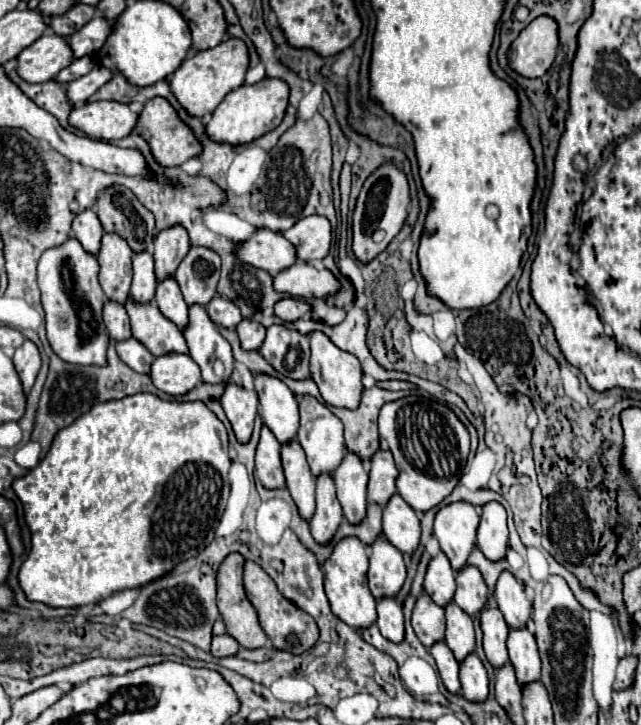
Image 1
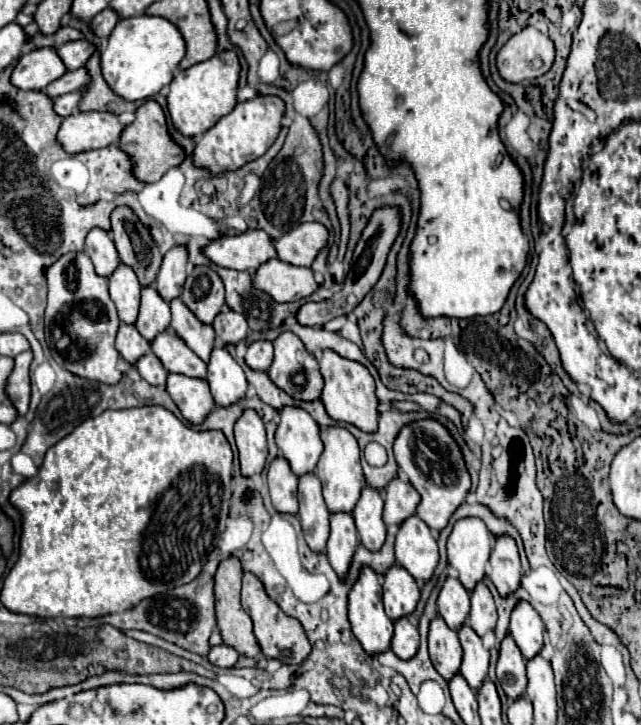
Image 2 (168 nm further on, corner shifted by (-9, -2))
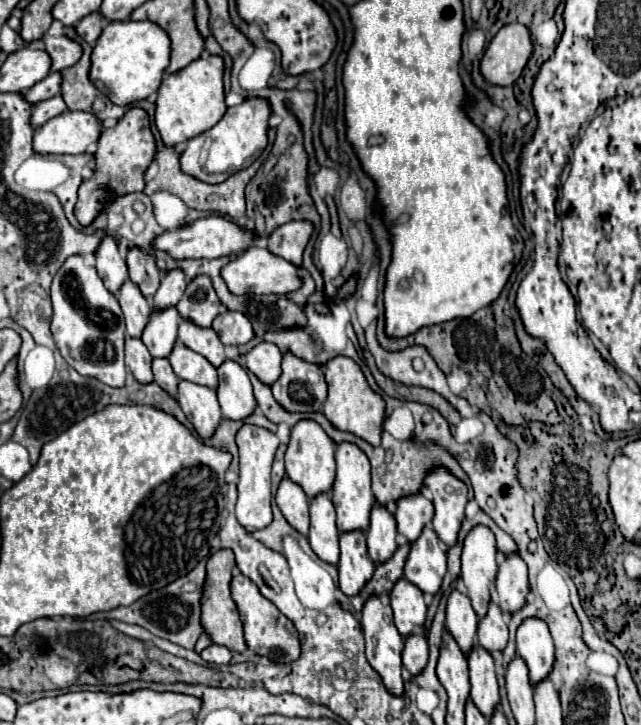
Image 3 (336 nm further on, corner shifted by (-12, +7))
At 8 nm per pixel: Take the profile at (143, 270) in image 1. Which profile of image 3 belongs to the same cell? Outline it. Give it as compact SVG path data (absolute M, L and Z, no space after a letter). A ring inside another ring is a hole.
M174 306L162 312L152 312L152 318L142 334L142 342L146 344L152 358L170 356L178 336L178 322L180 322L180 316L176 314Z

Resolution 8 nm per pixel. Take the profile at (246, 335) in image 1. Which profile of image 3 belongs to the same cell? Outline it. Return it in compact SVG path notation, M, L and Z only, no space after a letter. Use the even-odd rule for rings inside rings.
M268 342L254 346L246 354L246 368L250 372L254 372L256 378L260 382L264 382L266 386L272 386L280 378L280 374L282 374L280 362L282 362L282 354L280 354L278 346L268 344Z

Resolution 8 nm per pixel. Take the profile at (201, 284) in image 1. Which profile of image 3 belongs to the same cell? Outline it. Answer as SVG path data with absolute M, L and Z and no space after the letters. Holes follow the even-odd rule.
M198 276L188 284L176 310L180 318L190 320L200 328L210 328L212 320L220 314L220 306L222 304L216 298L212 282L206 276Z

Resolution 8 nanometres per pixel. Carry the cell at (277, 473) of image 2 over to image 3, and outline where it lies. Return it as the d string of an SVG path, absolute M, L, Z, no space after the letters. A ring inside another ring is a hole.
M284 478L276 492L276 504L282 510L288 524L296 532L306 536L308 526L310 526L310 514L308 514L310 500L304 494L304 490L300 490L300 486L296 486L294 482L288 482L288 478Z

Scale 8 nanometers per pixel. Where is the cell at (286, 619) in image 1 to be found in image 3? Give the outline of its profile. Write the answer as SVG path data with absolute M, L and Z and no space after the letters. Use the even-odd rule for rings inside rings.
M236 568L232 572L230 594L238 608L238 614L244 626L244 640L250 652L258 656L266 656L272 662L282 662L282 664L294 662L300 656L300 640L292 622L288 622L288 618L284 618L284 614L280 614L280 610L276 610L276 606L272 606L272 602L268 602L260 594L260 590L256 590L256 584L250 582L246 576L242 576Z

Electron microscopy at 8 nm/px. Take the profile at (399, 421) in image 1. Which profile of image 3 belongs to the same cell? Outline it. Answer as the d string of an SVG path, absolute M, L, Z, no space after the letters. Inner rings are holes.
M436 468L426 476L426 486L434 496L434 532L450 548L458 542L458 532L464 520L464 508L468 502L468 488L454 478L446 468Z

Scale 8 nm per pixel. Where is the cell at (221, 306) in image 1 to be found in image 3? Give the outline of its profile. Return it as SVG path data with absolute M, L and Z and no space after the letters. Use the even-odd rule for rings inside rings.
M232 310L220 312L212 324L212 330L218 334L222 344L226 346L240 346L254 338L250 320L244 318L244 314L232 312Z

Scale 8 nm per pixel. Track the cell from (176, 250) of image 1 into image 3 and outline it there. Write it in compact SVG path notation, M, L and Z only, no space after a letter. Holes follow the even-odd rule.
M172 270L166 276L162 276L160 288L152 300L152 308L156 312L162 312L170 306L176 306L176 302L182 298L186 290L186 278L184 274L180 274L180 270Z

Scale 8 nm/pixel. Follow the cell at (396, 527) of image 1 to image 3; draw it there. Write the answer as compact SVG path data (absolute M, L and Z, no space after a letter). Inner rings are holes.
M432 526L420 534L410 546L410 556L404 566L404 578L420 588L424 594L436 594L446 574L446 550L436 538Z

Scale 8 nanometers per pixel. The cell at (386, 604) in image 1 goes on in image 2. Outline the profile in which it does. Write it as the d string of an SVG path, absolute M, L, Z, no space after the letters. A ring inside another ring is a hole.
M399 617L395 621L395 633L391 639L391 649L395 651L397 657L411 659L417 653L417 647L419 647L417 627L407 617Z

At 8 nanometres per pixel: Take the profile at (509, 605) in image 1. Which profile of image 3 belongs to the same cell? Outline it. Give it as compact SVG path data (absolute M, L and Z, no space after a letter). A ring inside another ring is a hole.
M540 618L524 620L516 632L516 646L518 656L526 662L530 670L528 676L532 686L550 676L554 666L554 644L544 620Z

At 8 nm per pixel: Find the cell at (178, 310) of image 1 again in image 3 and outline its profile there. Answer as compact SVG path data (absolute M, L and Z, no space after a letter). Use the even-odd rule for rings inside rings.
M180 322L180 328L178 328L178 340L202 354L212 366L220 366L226 358L224 358L224 344L220 342L220 338L216 338L216 332L212 328L208 330L200 330L200 326L192 326L192 322Z

